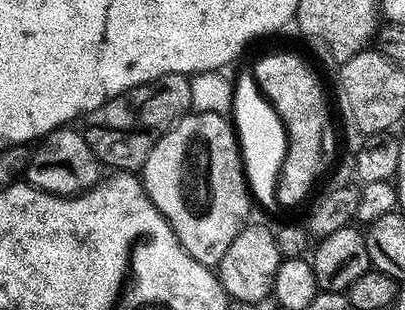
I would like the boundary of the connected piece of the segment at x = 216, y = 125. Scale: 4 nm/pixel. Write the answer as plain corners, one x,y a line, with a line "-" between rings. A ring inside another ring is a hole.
192,111
182,116
155,143
153,150
149,150
149,158
141,169
141,179
147,196
169,222
183,249
206,268
214,269
219,265
233,238
237,238
237,234
241,234
241,230
246,228
252,219
253,199
248,191
239,139
232,121
221,114

